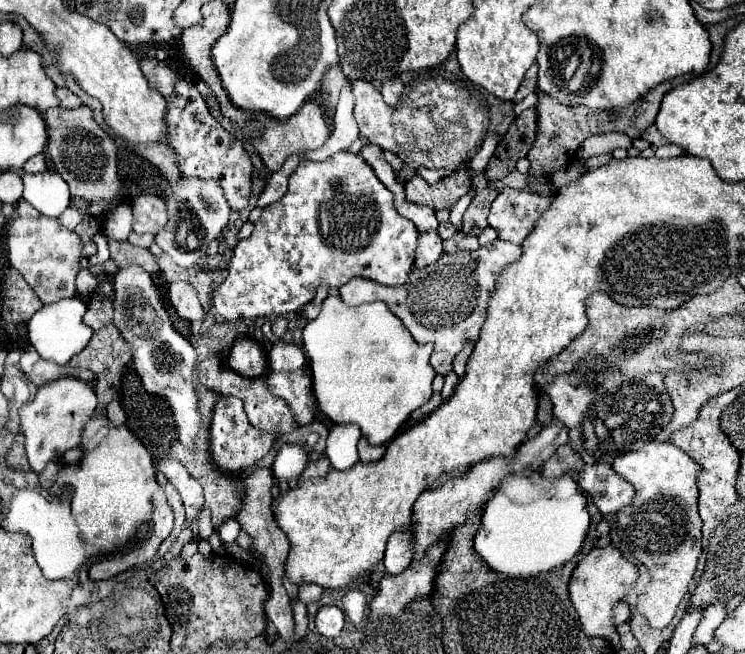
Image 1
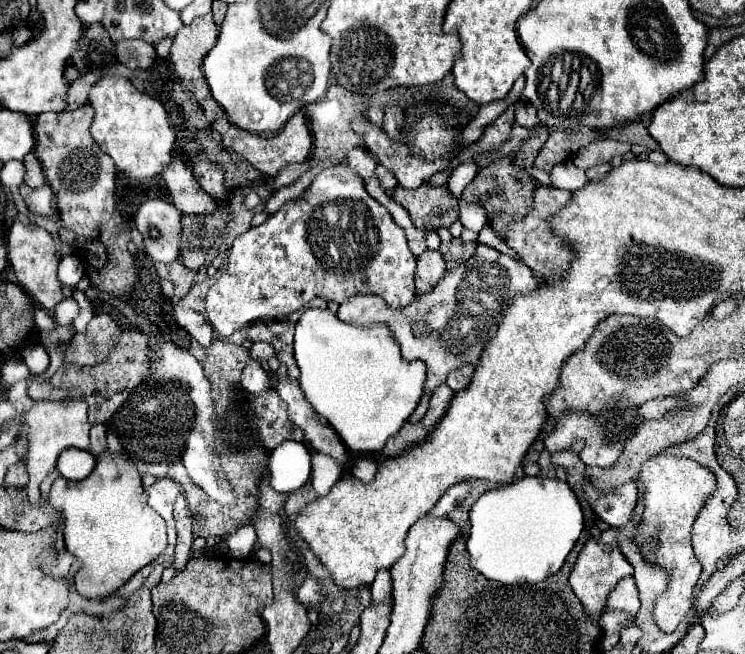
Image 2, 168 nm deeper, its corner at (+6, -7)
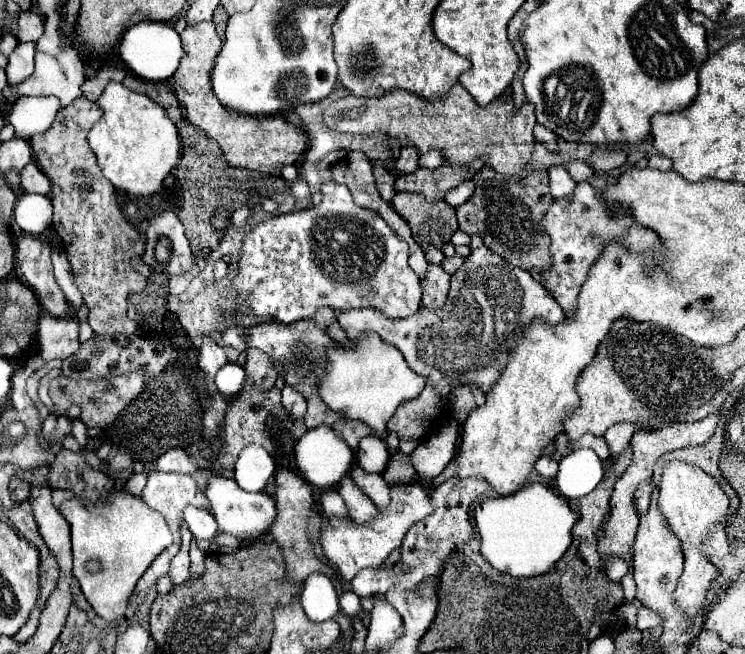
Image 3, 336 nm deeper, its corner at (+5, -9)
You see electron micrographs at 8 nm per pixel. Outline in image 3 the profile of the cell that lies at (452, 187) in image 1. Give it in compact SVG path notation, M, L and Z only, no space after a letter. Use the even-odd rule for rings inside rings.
M396 193L392 205L410 225L414 241L424 251L428 247L442 249L458 229L456 213L446 201L428 203L420 193Z

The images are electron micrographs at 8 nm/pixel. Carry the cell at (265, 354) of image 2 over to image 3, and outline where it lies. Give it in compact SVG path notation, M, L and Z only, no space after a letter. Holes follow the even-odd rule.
M248 351L246 359L246 383L250 383L256 389L272 389L276 381L276 371L272 367L272 361L262 351Z

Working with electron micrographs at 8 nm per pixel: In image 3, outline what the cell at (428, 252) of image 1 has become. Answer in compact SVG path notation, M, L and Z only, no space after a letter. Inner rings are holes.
M430 265L422 287L422 303L428 309L440 309L446 303L450 289L450 275L440 265Z

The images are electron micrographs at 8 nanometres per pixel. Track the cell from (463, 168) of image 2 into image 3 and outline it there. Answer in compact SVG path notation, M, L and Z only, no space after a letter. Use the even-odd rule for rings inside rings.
M464 181L460 187L448 191L446 195L446 203L450 203L452 207L460 207L462 203L466 203L474 193L474 181Z

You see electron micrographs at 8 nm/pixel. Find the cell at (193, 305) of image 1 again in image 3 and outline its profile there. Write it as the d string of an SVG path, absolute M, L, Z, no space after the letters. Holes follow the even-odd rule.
M204 337L204 343L202 343L202 349L200 349L200 369L206 373L206 377L214 379L214 375L218 373L220 367L226 365L226 353L220 345L216 345L216 341L212 337Z

